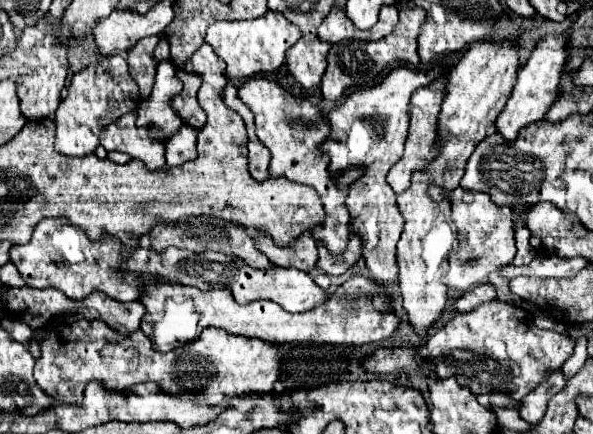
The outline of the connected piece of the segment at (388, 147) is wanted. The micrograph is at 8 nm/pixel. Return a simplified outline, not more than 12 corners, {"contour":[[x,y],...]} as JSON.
{"contour":[[394,65],[328,113],[330,171],[366,167],[346,207],[372,303],[394,311],[404,227],[386,173],[404,153],[412,93],[450,67]]}

